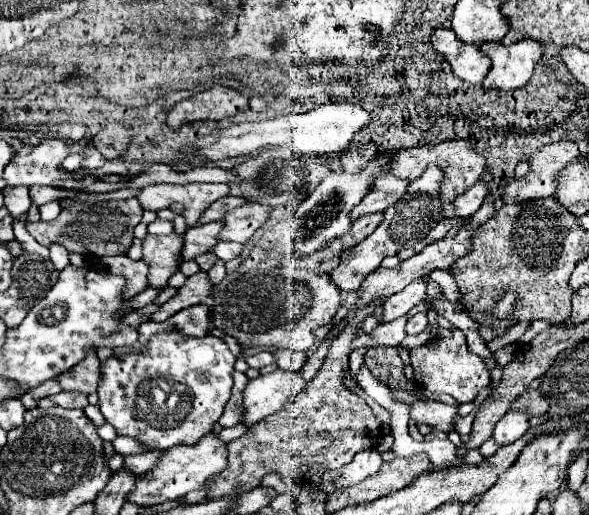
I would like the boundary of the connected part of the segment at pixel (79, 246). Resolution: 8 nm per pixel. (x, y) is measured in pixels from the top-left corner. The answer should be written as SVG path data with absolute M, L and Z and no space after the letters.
M60 199L60 215L54 221L26 221L26 229L30 235L44 247L54 243L66 247L68 253L78 255L126 255L134 241L134 227L142 221L142 207L138 199L124 201L104 201L104 203L78 203L72 199Z

